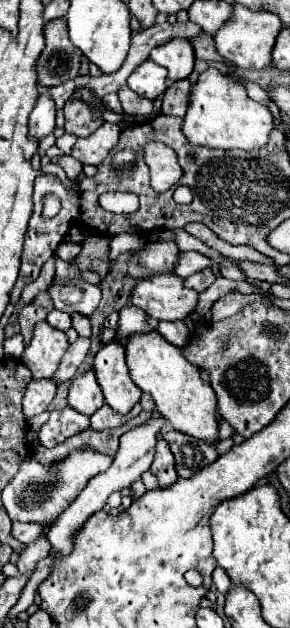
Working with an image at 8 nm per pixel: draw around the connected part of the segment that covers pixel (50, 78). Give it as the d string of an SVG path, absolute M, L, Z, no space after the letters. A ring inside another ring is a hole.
M57 18L45 24L45 40L47 46L37 60L39 86L51 88L79 76L83 54L67 38L65 18Z

